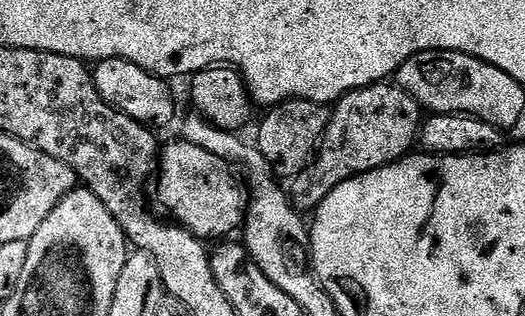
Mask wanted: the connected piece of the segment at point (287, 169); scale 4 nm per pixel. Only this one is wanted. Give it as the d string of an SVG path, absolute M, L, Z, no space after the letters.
M289 99L264 112L265 120L257 131L255 145L273 166L274 175L292 177L309 166L322 137L325 136L330 114L330 108L326 104L306 99Z

